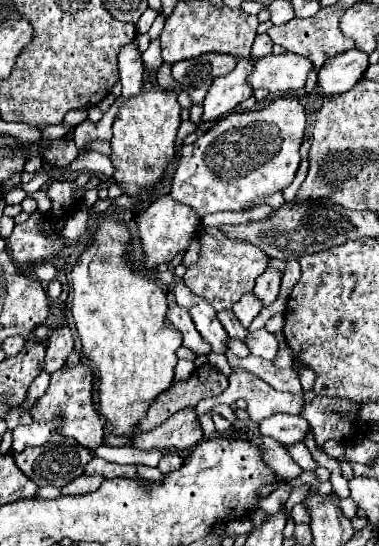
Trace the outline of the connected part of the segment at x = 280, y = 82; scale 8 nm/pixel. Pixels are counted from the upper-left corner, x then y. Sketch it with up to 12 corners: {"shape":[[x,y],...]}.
{"shape":[[267,54],[247,76],[253,90],[301,90],[313,64],[297,54]]}

